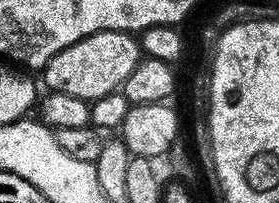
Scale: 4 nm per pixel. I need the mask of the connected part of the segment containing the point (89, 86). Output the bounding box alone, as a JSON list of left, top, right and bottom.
[42,32,142,102]

